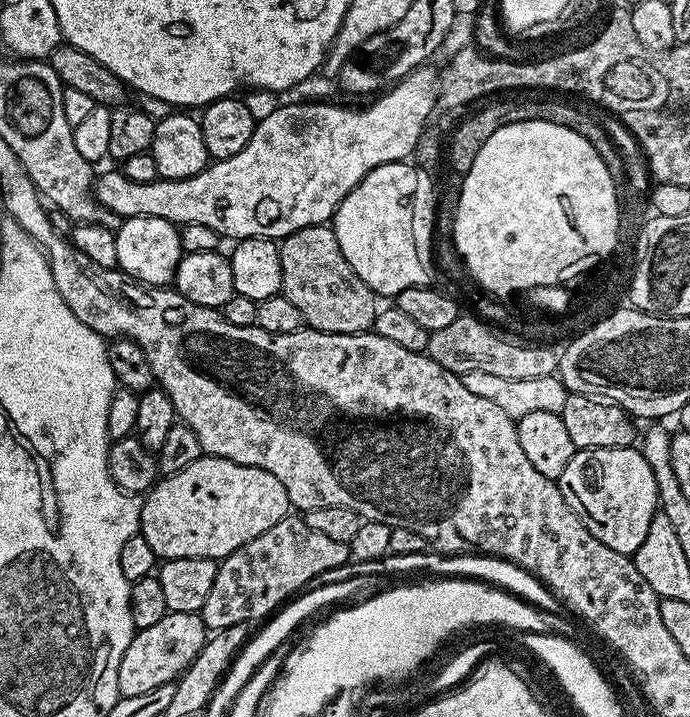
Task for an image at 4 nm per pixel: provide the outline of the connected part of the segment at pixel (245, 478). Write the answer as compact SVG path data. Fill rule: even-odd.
M207 454L201 455L198 462L186 466L186 470L163 477L147 493L146 499L140 510L139 535L144 536L146 542L154 546L157 557L164 560L210 558L219 562L234 550L238 550L238 546L266 534L266 530L270 530L274 522L278 522L290 512L286 490L282 482L274 478L274 474L261 468L242 466L238 462Z

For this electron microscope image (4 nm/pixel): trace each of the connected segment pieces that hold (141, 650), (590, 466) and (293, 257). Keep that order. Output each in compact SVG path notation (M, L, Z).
M169 612L155 626L139 629L133 635L130 646L126 646L126 654L122 654L122 662L118 666L120 695L146 694L158 686L179 680L204 649L205 643L204 620L194 612Z
M635 447L614 450L581 448L572 455L570 462L566 462L566 470L562 470L558 483L566 506L578 514L582 526L586 526L586 530L590 530L598 542L627 556L635 554L638 546L646 542L646 530L650 530L650 522L658 515L658 490L643 451Z
M328 224L306 226L284 237L278 247L282 262L282 295L294 302L307 327L330 334L358 334L371 329L378 311L378 297L358 274L354 274L354 266L346 262L346 254L342 254L342 246L338 246L335 227Z

